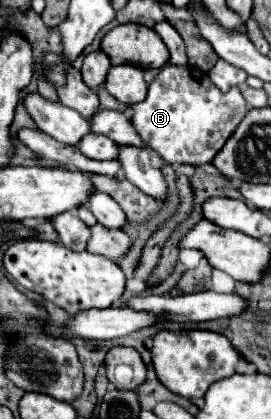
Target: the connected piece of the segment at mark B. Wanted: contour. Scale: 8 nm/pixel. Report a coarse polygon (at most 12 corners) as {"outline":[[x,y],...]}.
{"outline":[[166,64],[130,122],[164,162],[214,160],[246,112]]}

